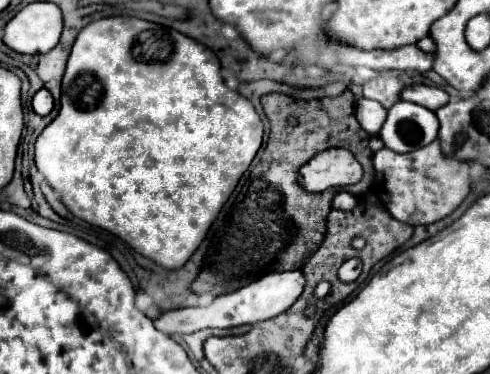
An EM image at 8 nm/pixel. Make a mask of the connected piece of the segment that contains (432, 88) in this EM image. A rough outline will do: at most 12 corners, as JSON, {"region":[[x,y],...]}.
{"region":[[408,85],[400,91],[430,111],[448,103],[448,93],[436,85]]}

